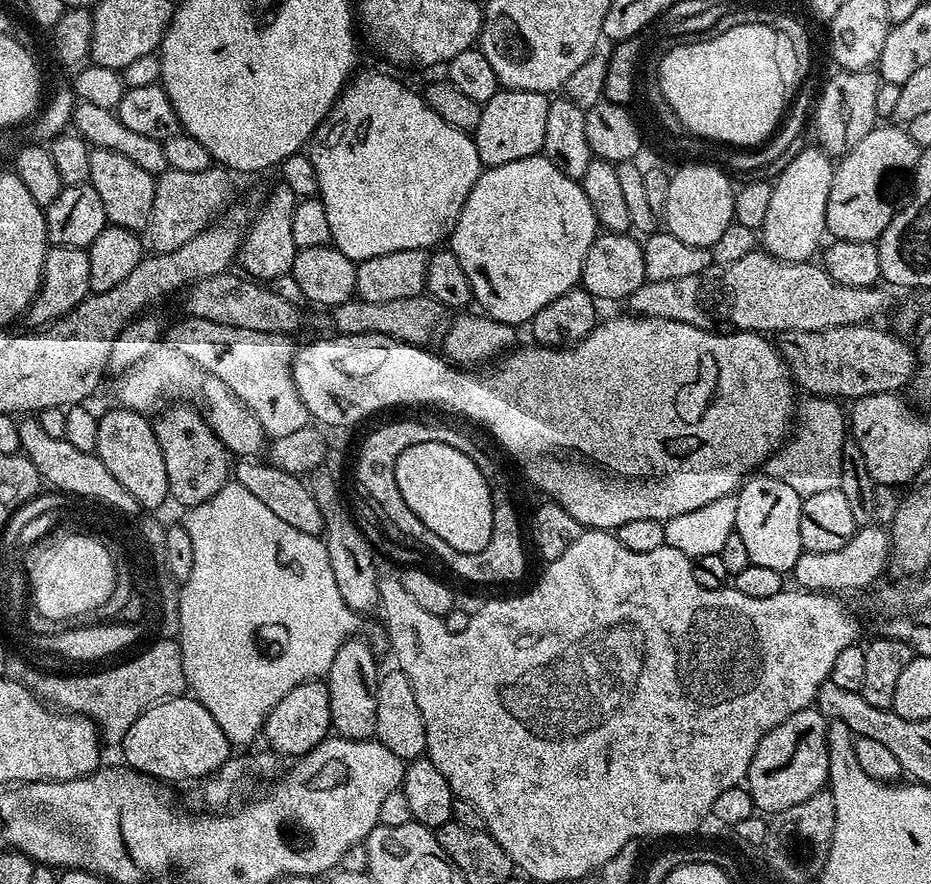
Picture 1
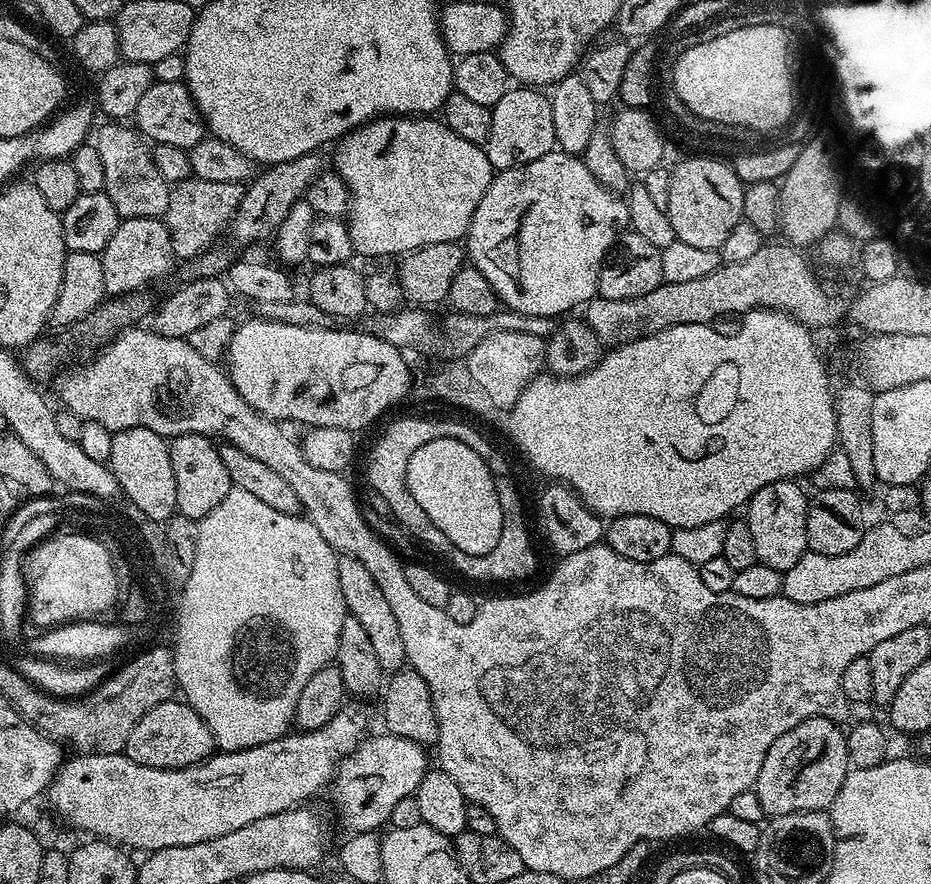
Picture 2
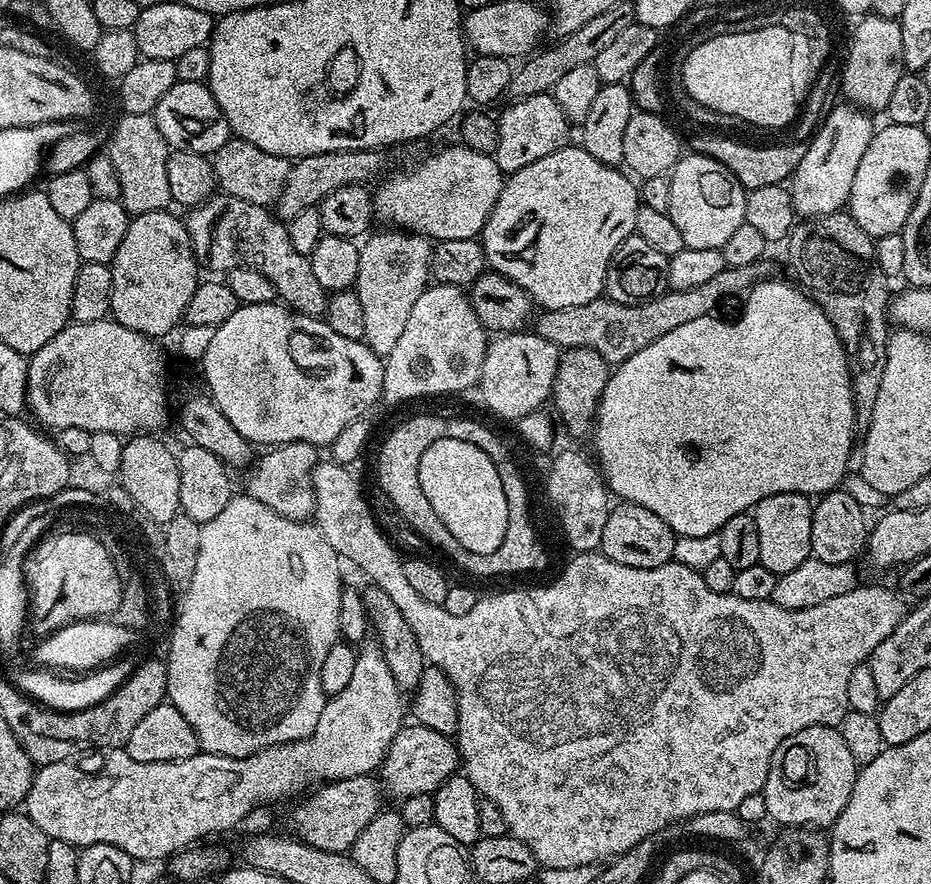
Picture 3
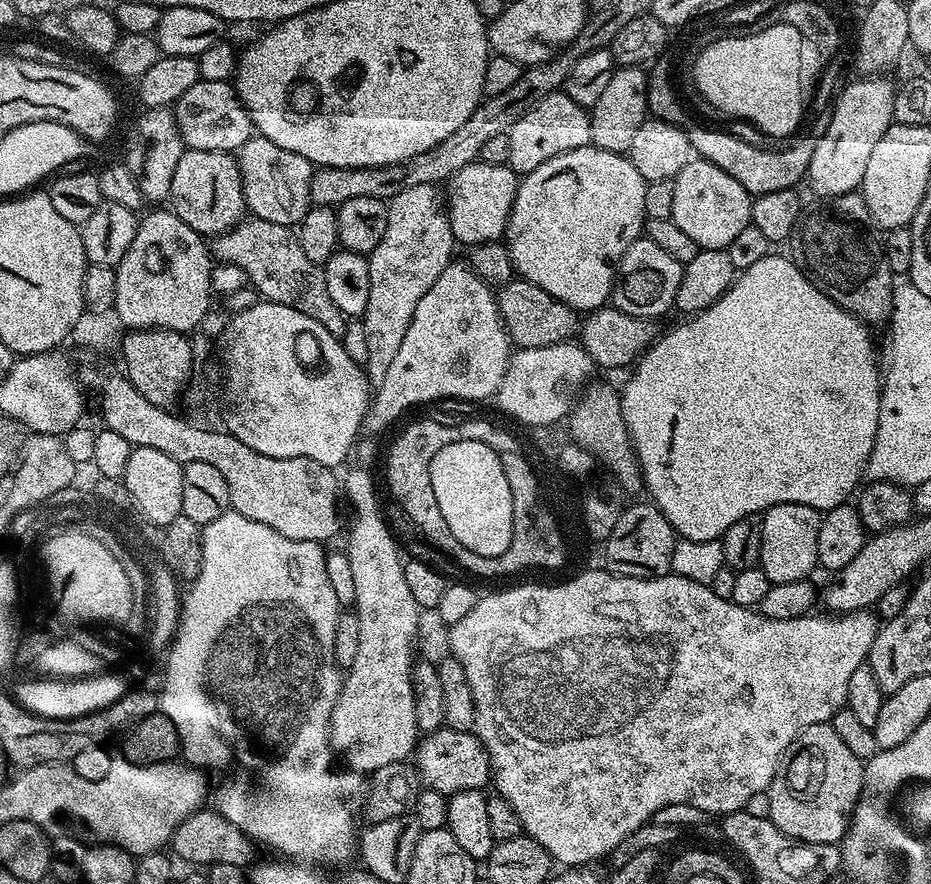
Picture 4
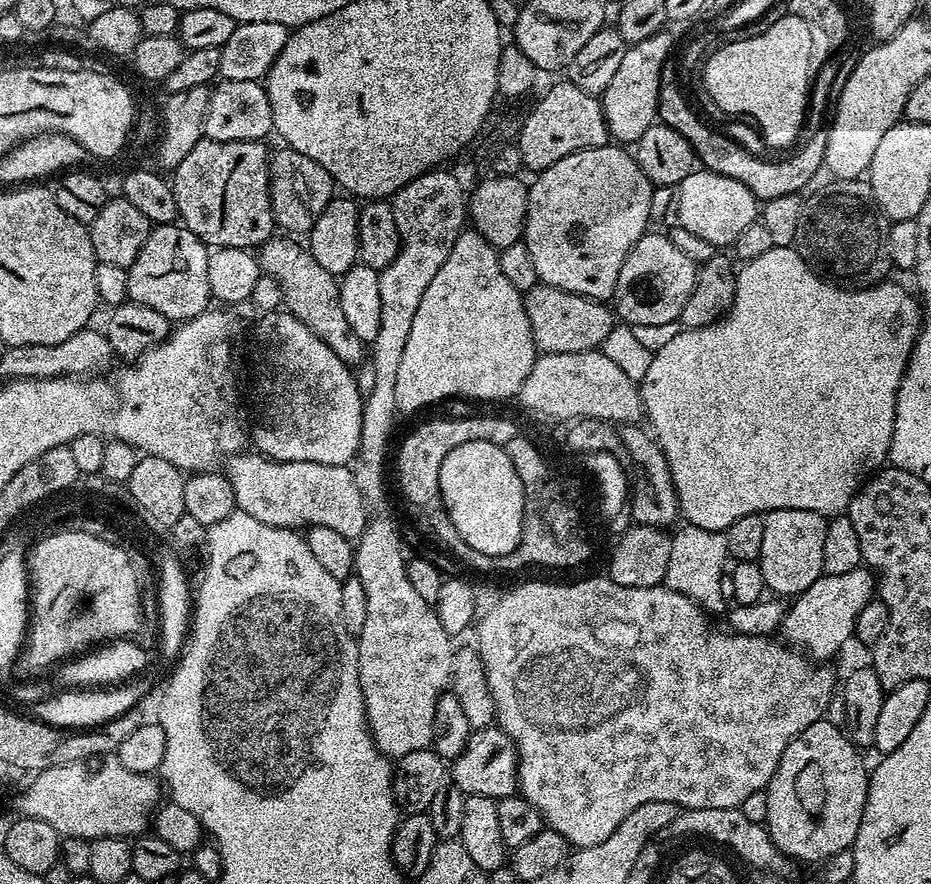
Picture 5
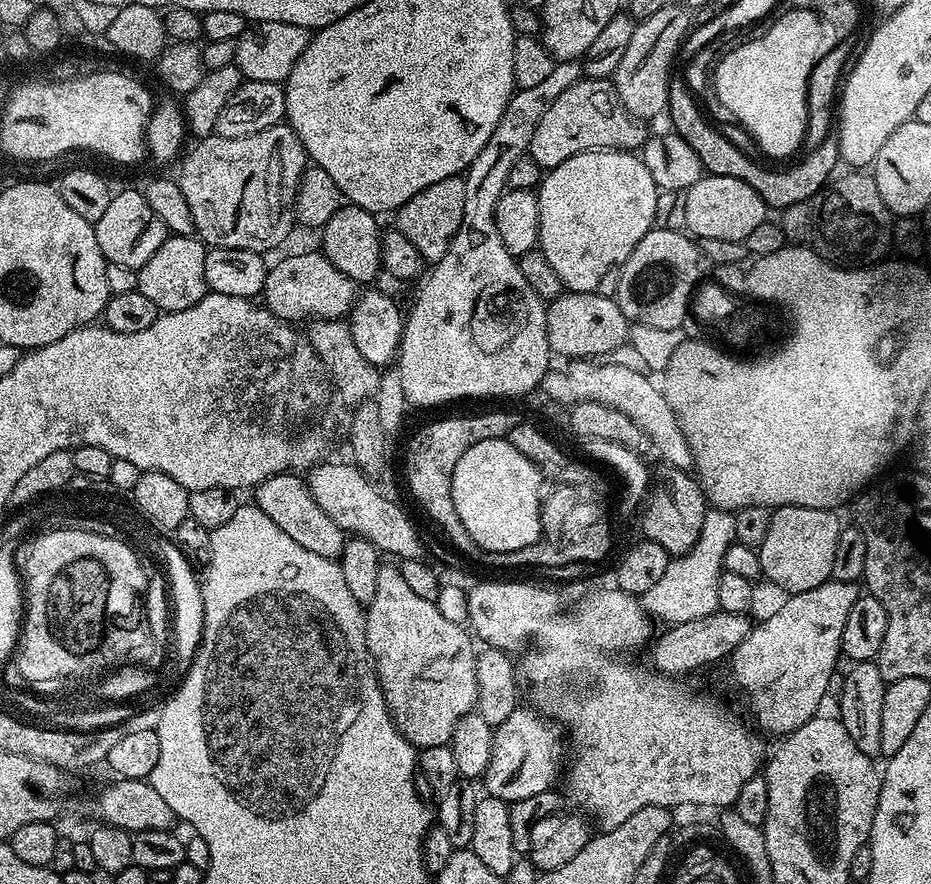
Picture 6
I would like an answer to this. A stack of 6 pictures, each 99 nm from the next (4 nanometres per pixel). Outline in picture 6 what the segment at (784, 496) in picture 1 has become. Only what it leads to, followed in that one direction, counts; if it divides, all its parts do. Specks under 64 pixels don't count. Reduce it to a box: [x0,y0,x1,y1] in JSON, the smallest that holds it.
[758,506,842,594]

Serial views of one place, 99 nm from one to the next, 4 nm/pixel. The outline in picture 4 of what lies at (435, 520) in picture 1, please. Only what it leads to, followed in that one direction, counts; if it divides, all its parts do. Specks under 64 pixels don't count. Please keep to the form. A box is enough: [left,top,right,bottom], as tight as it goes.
[430,441,508,555]

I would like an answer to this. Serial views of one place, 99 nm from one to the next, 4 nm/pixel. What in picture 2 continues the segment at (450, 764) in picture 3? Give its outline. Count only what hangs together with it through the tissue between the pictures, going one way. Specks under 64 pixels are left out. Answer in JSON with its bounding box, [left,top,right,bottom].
[334,734,430,833]

